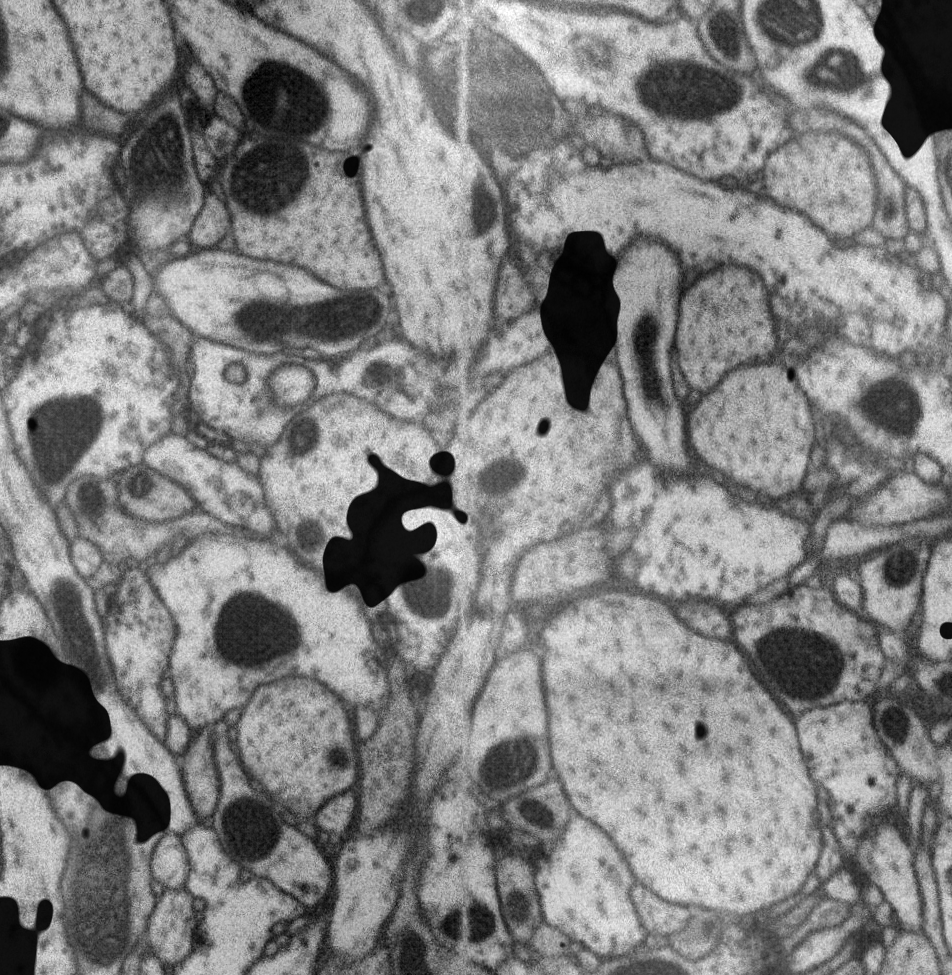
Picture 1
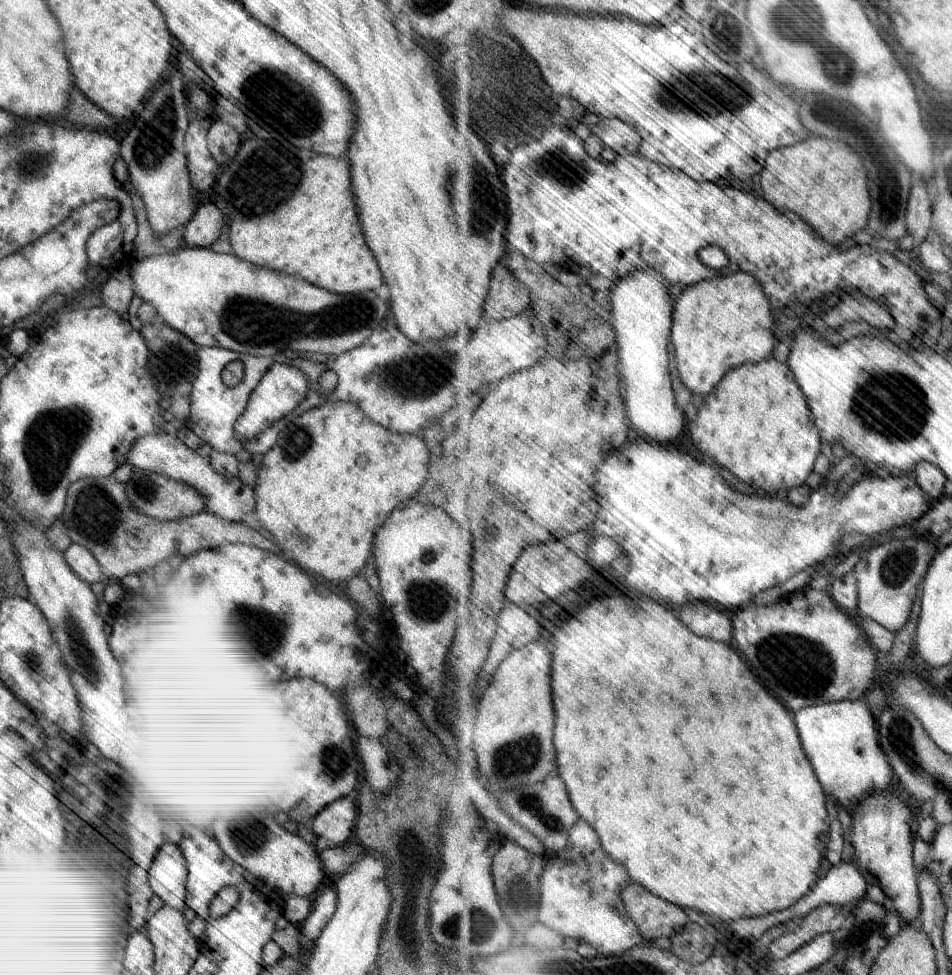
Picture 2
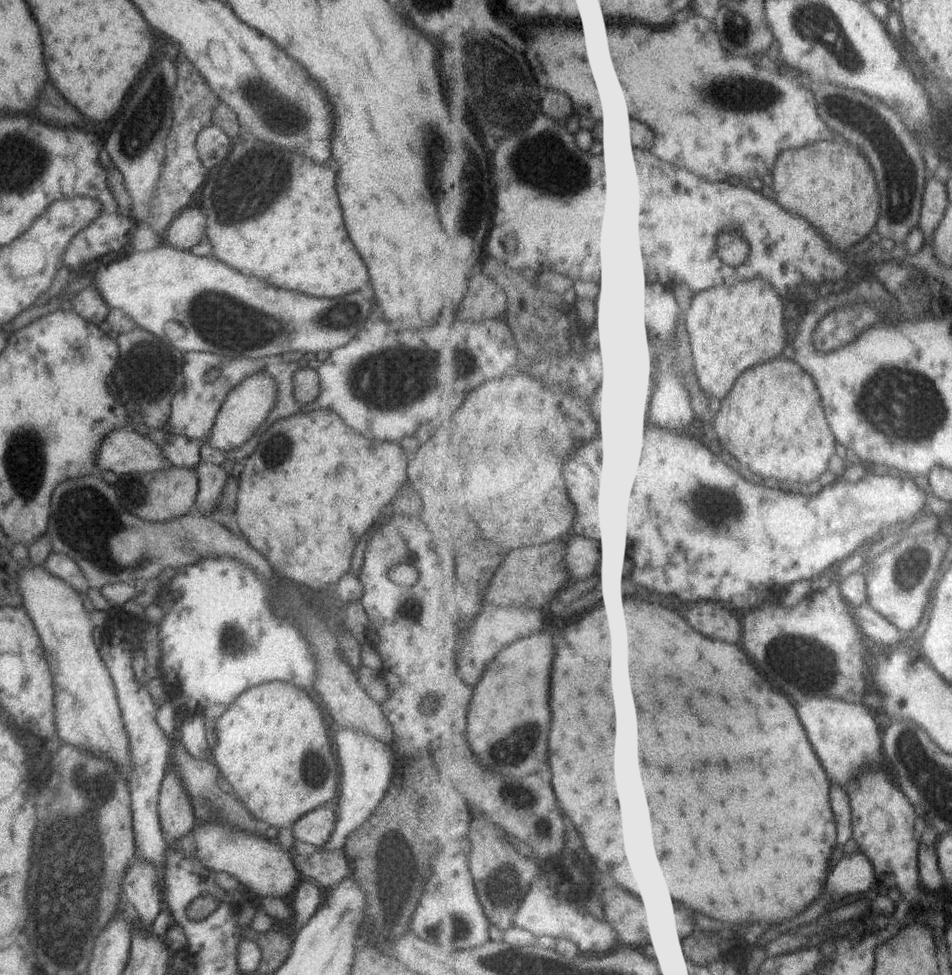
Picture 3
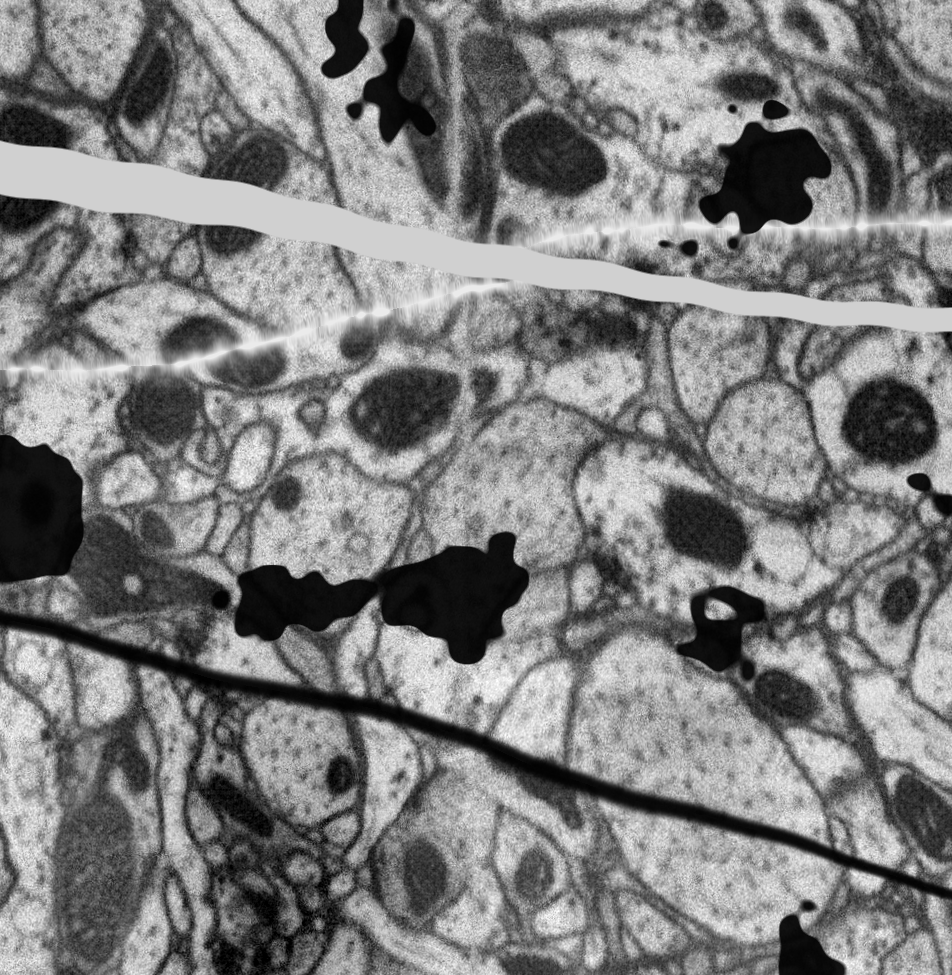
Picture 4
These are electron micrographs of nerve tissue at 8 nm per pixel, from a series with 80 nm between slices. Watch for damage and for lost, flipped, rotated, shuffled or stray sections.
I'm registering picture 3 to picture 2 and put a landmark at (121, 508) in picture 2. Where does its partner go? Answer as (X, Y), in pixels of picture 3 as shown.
(108, 509)

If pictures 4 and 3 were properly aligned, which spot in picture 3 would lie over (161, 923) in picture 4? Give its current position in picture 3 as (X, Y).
(125, 925)

